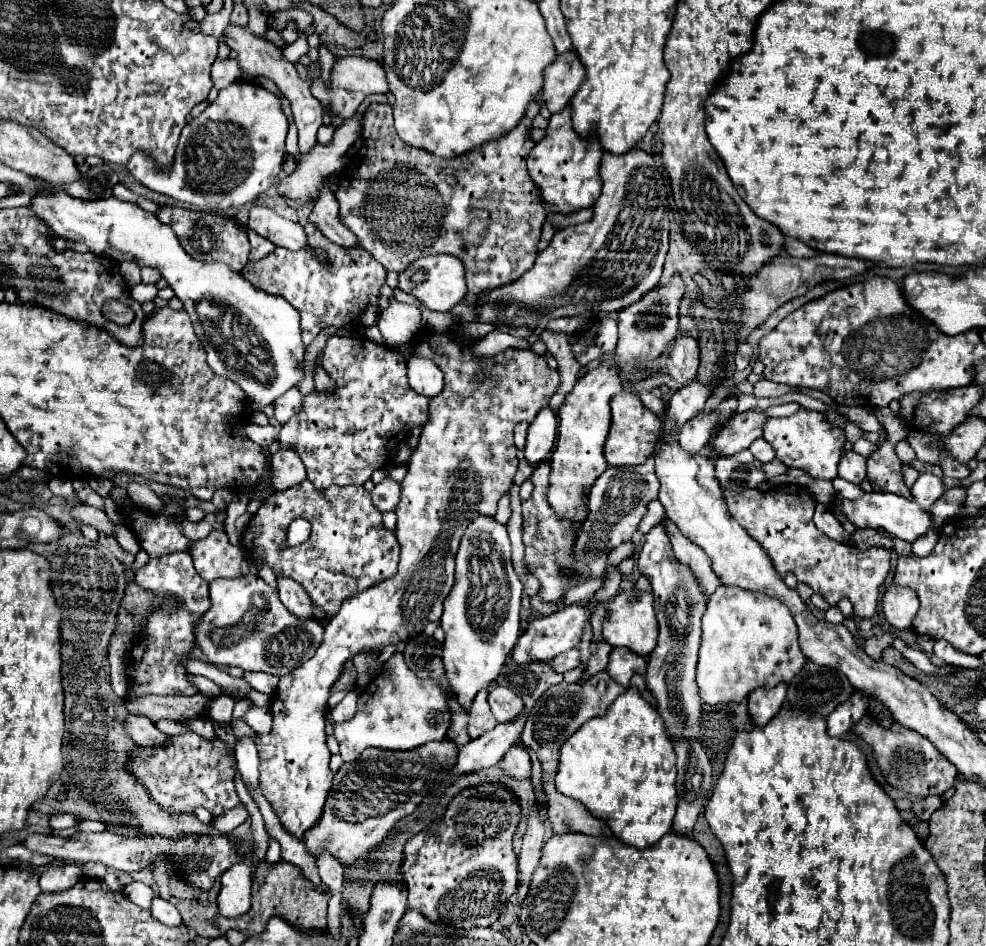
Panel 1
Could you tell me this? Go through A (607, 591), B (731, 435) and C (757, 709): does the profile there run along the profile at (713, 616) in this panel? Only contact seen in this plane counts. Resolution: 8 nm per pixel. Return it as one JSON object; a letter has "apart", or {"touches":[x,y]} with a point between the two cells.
{"A":"apart","B":"apart","C":{"touches":[767,687]}}

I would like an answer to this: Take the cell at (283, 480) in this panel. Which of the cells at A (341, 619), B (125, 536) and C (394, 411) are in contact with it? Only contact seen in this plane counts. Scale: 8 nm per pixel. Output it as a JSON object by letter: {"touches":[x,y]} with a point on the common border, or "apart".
{"A":"apart","B":"apart","C":{"touches":[299,458]}}

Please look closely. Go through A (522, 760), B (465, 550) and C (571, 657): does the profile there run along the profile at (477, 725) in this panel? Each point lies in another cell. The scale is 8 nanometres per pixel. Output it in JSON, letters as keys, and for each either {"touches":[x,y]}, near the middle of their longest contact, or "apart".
{"A":"apart","B":{"touches":[475,695]},"C":"apart"}

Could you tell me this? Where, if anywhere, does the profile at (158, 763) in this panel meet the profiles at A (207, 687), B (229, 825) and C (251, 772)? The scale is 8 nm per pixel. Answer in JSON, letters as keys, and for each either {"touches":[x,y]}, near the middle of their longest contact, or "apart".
{"A":"apart","B":{"touches":[228,810]},"C":{"touches":[234,756]}}

